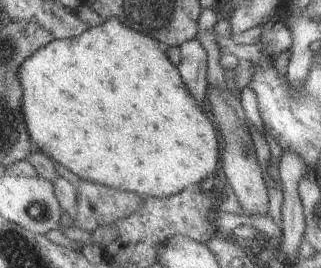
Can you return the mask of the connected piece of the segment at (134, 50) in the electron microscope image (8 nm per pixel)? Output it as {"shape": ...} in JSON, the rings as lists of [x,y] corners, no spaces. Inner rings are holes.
{"shape":[[[109,18],[104,24],[90,27],[73,38],[54,39],[46,46],[26,57],[17,72],[21,84],[21,109],[30,137],[30,142],[39,152],[74,172],[82,181],[98,183],[121,191],[130,191],[141,197],[169,197],[192,185],[200,185],[208,176],[218,176],[220,172],[221,142],[212,116],[202,109],[197,100],[189,93],[183,83],[178,67],[172,64],[165,52],[158,50],[158,42],[147,34],[121,23],[117,18]]]}

